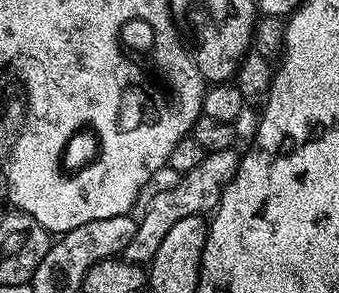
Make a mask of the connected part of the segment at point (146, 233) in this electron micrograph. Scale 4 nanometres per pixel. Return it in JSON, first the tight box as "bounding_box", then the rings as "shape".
{"bounding_box":[123,148,239,265],"shape":[[[236,148],[206,153],[203,163],[181,174],[179,183],[175,183],[171,191],[162,191],[161,194],[155,195],[155,199],[151,199],[151,204],[147,206],[147,211],[140,214],[135,227],[135,235],[131,235],[131,243],[127,243],[123,257],[139,265],[148,263],[153,260],[155,251],[159,251],[159,243],[163,243],[167,231],[171,231],[171,227],[175,227],[179,219],[212,214],[227,183],[231,183],[235,175],[238,160],[239,153]]]}

